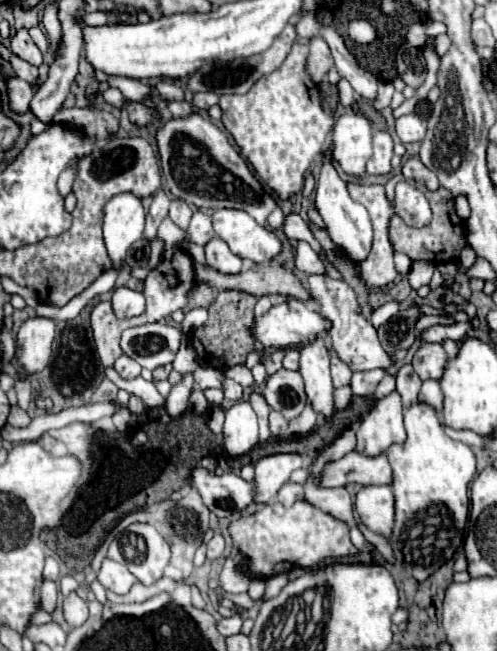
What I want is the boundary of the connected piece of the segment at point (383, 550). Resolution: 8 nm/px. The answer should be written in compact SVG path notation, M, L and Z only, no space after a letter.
M357 524L359 526L359 530L365 534L365 538L369 540L369 542L373 542L375 546L377 546L377 550L379 550L379 554L389 562L389 564L393 564L393 550L391 550L391 546L389 546L389 542L383 538L383 536L379 536L379 534L375 534L375 532L371 532L369 528L365 528L365 524Z

